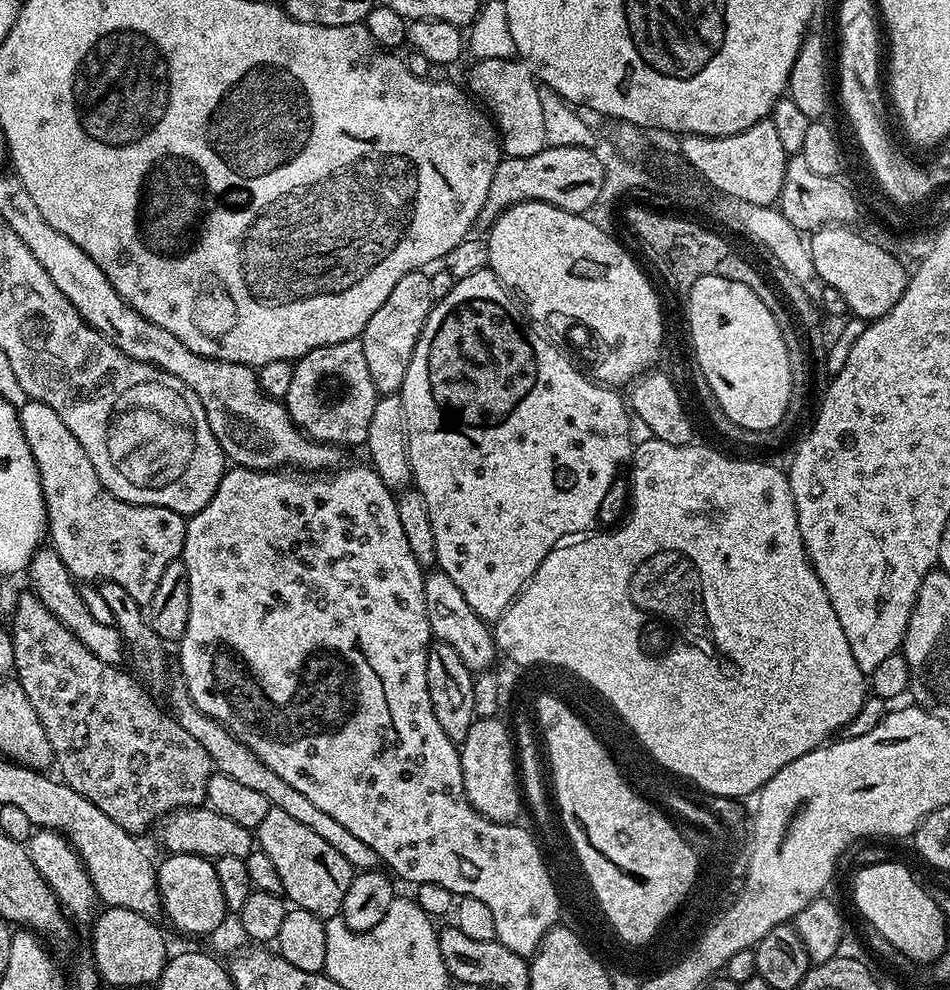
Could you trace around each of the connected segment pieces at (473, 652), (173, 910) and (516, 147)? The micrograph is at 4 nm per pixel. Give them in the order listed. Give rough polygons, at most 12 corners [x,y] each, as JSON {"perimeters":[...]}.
{"perimeters":[[[450,574],[424,577],[426,614],[474,674],[493,667],[493,629]],[[168,854],[156,870],[163,915],[209,937],[229,915],[215,863]],[[483,57],[469,91],[489,108],[505,157],[547,147],[529,65]]]}

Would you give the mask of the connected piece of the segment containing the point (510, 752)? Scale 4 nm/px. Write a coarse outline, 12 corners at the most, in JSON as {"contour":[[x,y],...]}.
{"contour":[[500,718],[476,719],[459,745],[472,808],[519,821],[514,736]]}

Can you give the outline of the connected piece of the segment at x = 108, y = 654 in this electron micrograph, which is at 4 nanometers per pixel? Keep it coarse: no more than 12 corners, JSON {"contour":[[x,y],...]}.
{"contour":[[61,556],[28,565],[33,595],[99,660],[115,661],[115,625],[99,624]]}

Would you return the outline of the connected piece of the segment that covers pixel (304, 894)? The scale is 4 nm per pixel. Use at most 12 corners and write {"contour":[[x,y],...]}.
{"contour":[[275,807],[254,836],[284,896],[340,912],[354,869],[326,838]]}

